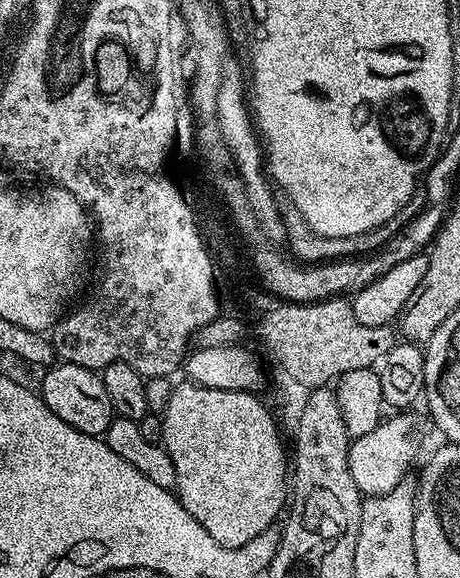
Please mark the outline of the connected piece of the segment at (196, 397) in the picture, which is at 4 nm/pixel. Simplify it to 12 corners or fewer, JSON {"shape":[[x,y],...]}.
{"shape":[[174,385],[177,499],[239,548],[287,506],[287,446],[248,390]]}

